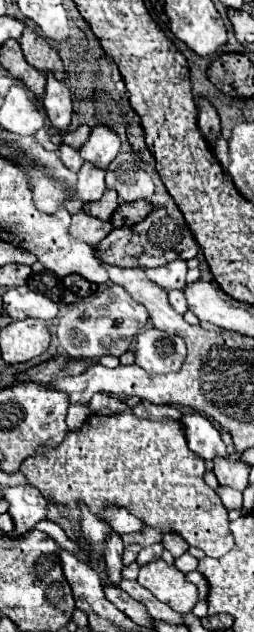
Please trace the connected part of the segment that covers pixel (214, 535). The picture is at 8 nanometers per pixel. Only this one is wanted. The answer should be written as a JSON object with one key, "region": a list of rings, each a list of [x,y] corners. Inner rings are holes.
{"region":[[[132,410],[112,416],[92,414],[82,428],[68,432],[58,448],[26,458],[20,470],[48,500],[48,518],[60,524],[74,542],[76,538],[70,524],[80,520],[78,502],[84,502],[90,512],[98,516],[102,516],[110,502],[124,506],[144,524],[154,526],[164,534],[180,534],[190,546],[200,548],[206,556],[220,558],[234,546],[234,536],[228,528],[228,510],[222,506],[218,494],[206,486],[202,478],[206,470],[204,460],[188,448],[178,420],[146,420],[138,418]],[[54,502],[68,506],[70,518],[62,518]]]}

